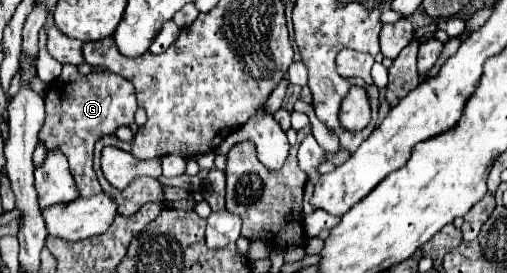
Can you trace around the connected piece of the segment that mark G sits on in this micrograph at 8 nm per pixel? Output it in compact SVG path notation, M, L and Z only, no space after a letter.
M63 65L63 73L47 89L45 111L45 123L39 131L39 141L45 145L45 151L61 151L67 157L81 197L99 195L101 185L93 171L93 145L105 135L115 135L119 127L133 123L137 111L133 85L107 69L81 75L75 65Z

